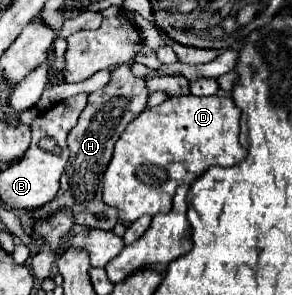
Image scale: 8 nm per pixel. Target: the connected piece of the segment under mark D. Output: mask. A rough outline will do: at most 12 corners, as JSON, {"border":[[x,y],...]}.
{"border":[[171,96],[115,144],[103,202],[167,214],[247,156],[227,96]]}

